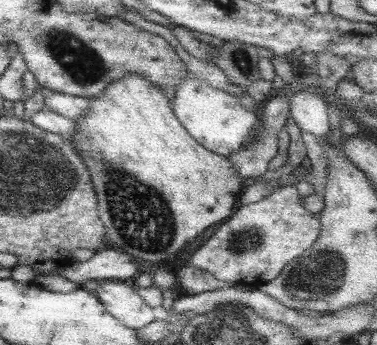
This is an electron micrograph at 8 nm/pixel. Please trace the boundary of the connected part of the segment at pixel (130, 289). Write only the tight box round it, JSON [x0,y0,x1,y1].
[96,282,155,329]

